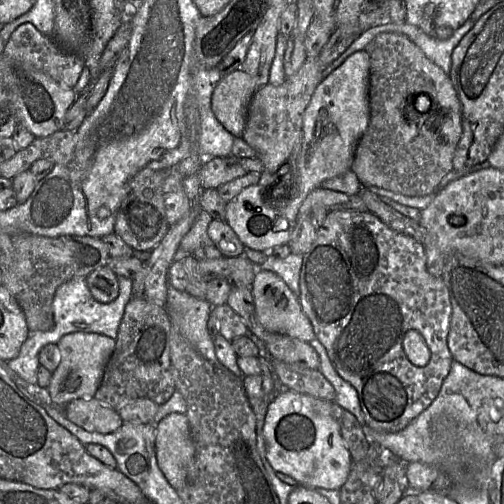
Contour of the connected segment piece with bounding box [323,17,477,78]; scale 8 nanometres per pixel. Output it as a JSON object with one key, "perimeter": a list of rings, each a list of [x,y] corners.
{"perimeter":[[[470,17],[466,22],[453,31],[453,34],[445,40],[431,37],[424,33],[419,27],[407,22],[398,24],[390,21],[376,25],[361,33],[360,36],[327,68],[323,71],[323,78],[329,76],[340,67],[348,57],[357,51],[364,50],[367,44],[380,33],[396,32],[407,36],[434,64],[439,66],[446,74],[450,74],[452,63],[452,52],[461,39],[473,28],[477,21]]]}

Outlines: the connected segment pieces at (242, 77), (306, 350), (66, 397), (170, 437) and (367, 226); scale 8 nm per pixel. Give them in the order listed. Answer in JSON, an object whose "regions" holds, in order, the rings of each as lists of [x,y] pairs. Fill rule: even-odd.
{"regions":[[[[237,69],[223,76],[213,91],[212,111],[234,137],[243,136],[248,106],[256,90],[252,77],[242,69]]],[[[274,333],[267,335],[265,344],[272,358],[278,361],[309,369],[320,367],[319,355],[309,342]]],[[[73,332],[64,335],[58,342],[60,362],[52,372],[48,393],[52,402],[63,407],[75,399],[91,399],[97,391],[105,367],[114,351],[116,340],[94,332]]],[[[171,413],[156,424],[155,450],[158,466],[175,490],[181,490],[189,479],[189,465],[195,454],[186,414]]],[[[334,210],[329,211],[323,224],[317,229],[316,239],[303,254],[302,268],[299,277],[299,301],[303,312],[311,321],[316,338],[325,347],[329,359],[338,374],[350,383],[357,391],[360,406],[364,415],[364,423],[368,427],[386,433],[395,433],[404,429],[424,409],[426,409],[438,395],[452,365],[452,355],[448,347],[448,334],[452,305],[448,289],[440,277],[432,276],[426,268],[425,247],[412,237],[401,234],[390,227],[369,211]],[[409,330],[417,330],[425,339],[429,350],[430,360],[424,366],[416,366],[410,362],[403,348],[405,334]]]]}

